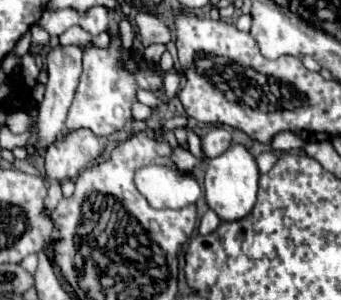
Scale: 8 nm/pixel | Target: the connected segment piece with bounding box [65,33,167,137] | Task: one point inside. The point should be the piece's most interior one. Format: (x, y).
(107, 89)

